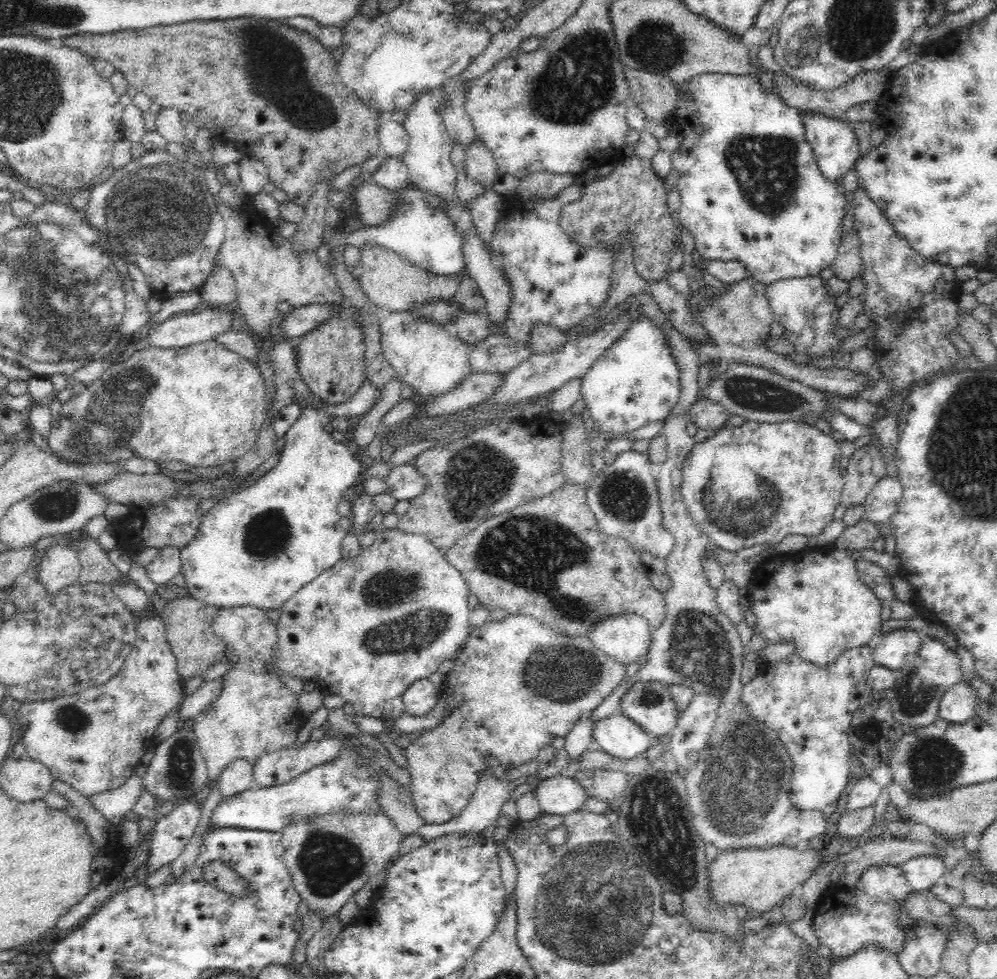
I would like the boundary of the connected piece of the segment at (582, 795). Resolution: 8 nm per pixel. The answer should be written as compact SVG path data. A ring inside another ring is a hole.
M557 775L545 780L534 780L532 792L544 813L567 815L580 810L589 792L574 779Z

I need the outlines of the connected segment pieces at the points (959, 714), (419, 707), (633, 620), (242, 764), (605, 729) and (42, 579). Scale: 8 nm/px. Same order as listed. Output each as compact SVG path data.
M964 680L952 685L942 696L938 706L938 716L949 723L963 723L975 714L980 701L976 691Z
M430 678L415 680L402 692L402 702L408 715L424 716L435 710L441 691Z
M626 613L598 621L587 636L603 654L626 667L648 662L651 632L652 628L644 617Z
M242 759L225 766L215 782L222 799L229 799L253 787L252 768L252 764Z
M619 712L594 722L592 737L602 750L618 759L630 759L651 746L653 738Z
M51 545L44 550L38 581L48 595L55 595L67 586L79 583L79 553L70 546Z

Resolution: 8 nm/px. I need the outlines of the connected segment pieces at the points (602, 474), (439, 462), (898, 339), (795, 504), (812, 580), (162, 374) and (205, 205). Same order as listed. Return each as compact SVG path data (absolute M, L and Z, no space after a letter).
M626 448L624 452L618 452L615 456L608 458L605 468L589 480L585 497L588 507L594 514L596 527L604 535L624 539L632 545L634 553L646 552L656 558L666 560L674 548L675 538L663 523L664 515L662 515L662 506L659 501L659 488L657 480L650 473L651 464L648 455Z
M540 416L538 418L532 419L519 419L519 420L510 420L500 418L498 422L492 422L488 425L480 427L456 440L456 442L446 442L443 445L439 444L432 448L422 451L416 458L413 459L416 470L424 479L426 479L426 488L424 492L421 492L416 498L410 499L410 509L406 514L399 516L398 524L396 529L404 533L412 533L424 535L434 547L438 549L446 549L449 546L452 546L457 540L464 538L464 536L469 535L472 531L475 531L484 520L492 518L492 516L498 516L500 512L511 512L514 508L521 506L525 502L536 500L554 492L557 488L560 488L564 483L564 475L560 472L561 460L562 460L562 442L563 442L563 432L567 428L567 423L562 421L557 422L549 416Z
M857 190L852 195L852 228L860 241L864 290L859 294L864 315L874 325L872 340L864 347L870 349L873 364L877 363L882 377L891 390L886 398L896 400L902 389L921 381L943 368L964 365L958 357L950 336L960 334L957 296L961 282L953 268L934 263L916 253L906 240L900 239L882 211L866 193Z
M787 420L781 423L759 423L746 421L738 427L721 429L717 434L702 444L695 444L693 450L688 454L682 467L683 481L680 492L688 507L688 513L709 538L711 543L728 552L738 552L744 548L750 548L757 544L777 544L782 542L790 534L802 534L808 538L815 537L834 521L834 513L842 502L842 491L845 485L844 477L840 474L840 460L844 455L840 451L840 443L834 440L832 435L820 432L818 426L812 426L800 421Z
M845 549L817 552L806 550L794 560L784 560L778 570L762 586L748 586L748 604L757 620L752 626L753 634L761 637L767 645L790 643L794 645L792 655L814 664L817 668L826 668L834 664L837 658L851 648L873 645L880 636L880 599L874 596L868 585L865 585L856 574L854 559Z
M217 340L191 344L182 348L166 348L150 346L146 349L136 351L129 358L119 361L106 369L106 372L96 380L92 385L86 387L86 391L79 396L71 398L67 404L62 406L62 412L57 422L58 428L51 428L50 440L48 445L53 450L52 454L66 462L112 462L112 460L126 461L135 456L152 460L161 469L170 462L180 462L185 466L196 468L210 468L220 466L230 461L236 461L241 456L254 447L259 431L266 418L267 403L265 398L265 385L263 377L257 368L250 361L240 357L240 355L228 350L221 342Z
M166 151L148 152L116 169L106 182L90 187L84 219L90 227L110 234L120 246L128 248L128 260L139 266L147 282L163 297L176 292L197 292L216 263L218 248L224 240L225 222L217 211L216 200L208 190L201 169L201 164L190 162L190 158L177 159Z

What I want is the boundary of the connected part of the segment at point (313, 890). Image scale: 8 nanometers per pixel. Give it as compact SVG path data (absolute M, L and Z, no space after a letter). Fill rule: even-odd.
M382 810L377 813L364 811L359 815L342 811L325 817L312 817L305 823L289 824L281 833L285 849L283 858L293 888L310 914L319 914L323 922L338 918L346 902L368 887L370 878L389 867L405 839Z

